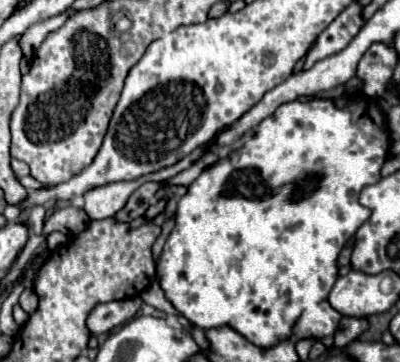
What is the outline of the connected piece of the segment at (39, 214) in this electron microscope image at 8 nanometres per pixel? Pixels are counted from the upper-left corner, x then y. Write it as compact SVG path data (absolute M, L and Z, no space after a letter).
M34 206L31 210L31 215L29 218L29 225L31 232L40 235L43 231L43 226L45 222L46 209L44 206Z

